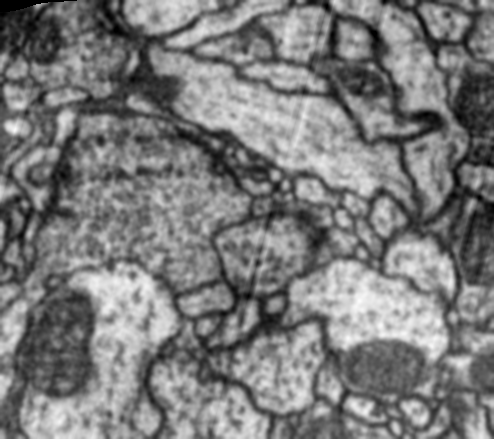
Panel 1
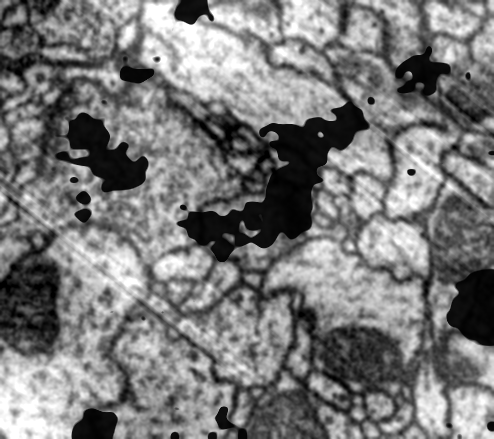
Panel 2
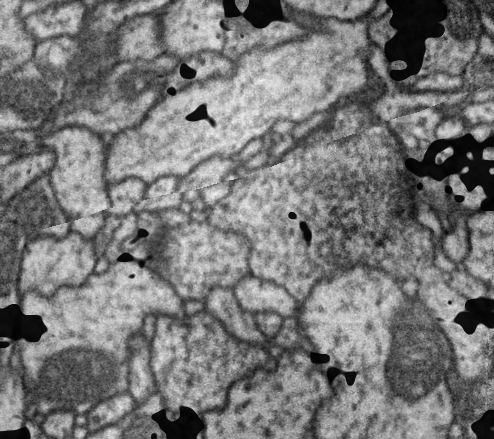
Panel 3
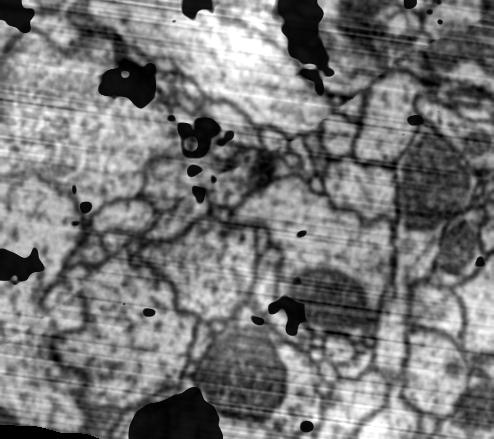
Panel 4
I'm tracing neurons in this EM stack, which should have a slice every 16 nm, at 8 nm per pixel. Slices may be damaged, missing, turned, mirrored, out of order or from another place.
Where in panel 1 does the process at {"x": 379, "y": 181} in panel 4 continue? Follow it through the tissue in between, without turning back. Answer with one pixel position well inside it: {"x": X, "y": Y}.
{"x": 430, "y": 269}

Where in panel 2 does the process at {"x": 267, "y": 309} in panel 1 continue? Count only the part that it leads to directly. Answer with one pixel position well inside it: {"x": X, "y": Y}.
{"x": 254, "y": 279}

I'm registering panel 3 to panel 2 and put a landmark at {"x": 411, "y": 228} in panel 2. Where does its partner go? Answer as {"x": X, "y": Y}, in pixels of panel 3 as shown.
{"x": 40, "y": 244}

